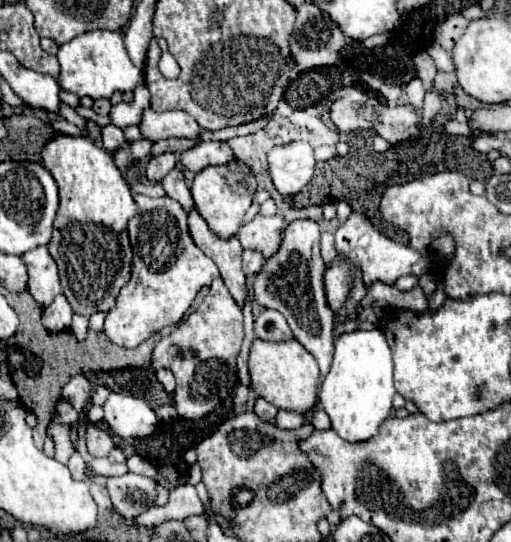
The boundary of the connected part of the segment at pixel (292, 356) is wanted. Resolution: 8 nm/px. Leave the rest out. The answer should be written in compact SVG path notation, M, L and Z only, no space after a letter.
M253 339L251 351L249 351L249 375L251 375L251 387L257 393L257 397L267 399L277 409L287 411L309 411L317 405L317 381L319 381L319 367L307 349L295 341L265 341L265 339Z

